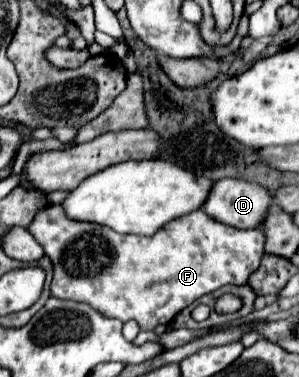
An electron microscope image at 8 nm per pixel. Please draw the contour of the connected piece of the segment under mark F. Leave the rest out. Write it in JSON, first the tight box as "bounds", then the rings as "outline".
{"bounds":[28,204,266,330],"outline":[[[56,204],[40,208],[28,226],[28,232],[54,262],[54,280],[50,286],[52,296],[92,304],[92,308],[104,312],[108,318],[118,318],[122,322],[136,320],[140,330],[154,330],[160,324],[170,324],[180,310],[224,284],[246,284],[248,276],[260,266],[266,242],[262,230],[236,230],[214,220],[206,212],[192,212],[180,220],[172,220],[172,224],[166,224],[154,236],[136,236],[118,234],[102,224],[72,220],[66,216],[64,208]]]}

